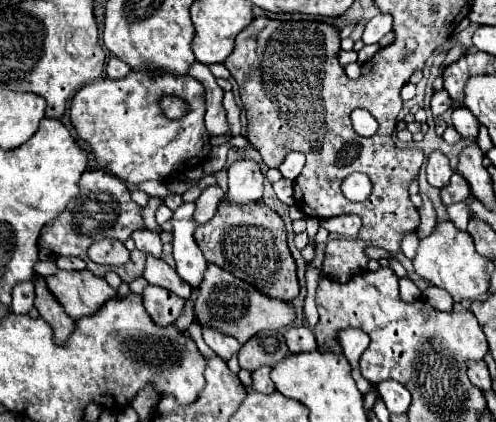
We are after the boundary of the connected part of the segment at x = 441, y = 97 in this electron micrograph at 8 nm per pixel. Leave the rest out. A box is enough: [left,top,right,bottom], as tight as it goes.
[431,89,451,115]

